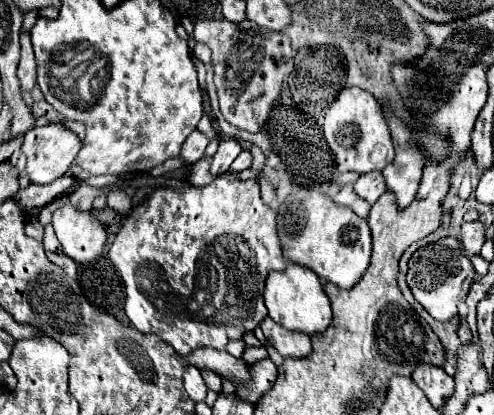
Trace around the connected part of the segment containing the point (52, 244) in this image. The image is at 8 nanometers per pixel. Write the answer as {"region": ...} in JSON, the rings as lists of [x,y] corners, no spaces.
{"region":[[[46,225],[46,233],[44,233],[44,249],[46,251],[54,251],[54,253],[62,253],[62,247],[60,247],[60,241],[56,239],[56,233],[52,229],[52,225]]]}

